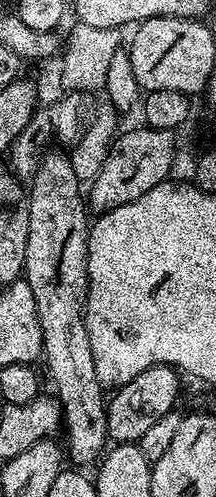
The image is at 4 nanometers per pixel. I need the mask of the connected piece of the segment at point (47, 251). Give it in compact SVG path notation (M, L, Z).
M45 153L30 182L32 190L30 186L26 194L30 236L26 236L22 278L30 284L30 292L34 292L44 345L42 363L56 385L55 397L60 399L62 430L68 433L67 453L69 450L76 462L95 463L109 436L106 387L98 380L98 368L94 368L94 352L84 324L84 305L88 299L90 210L82 183L74 174L67 153Z

